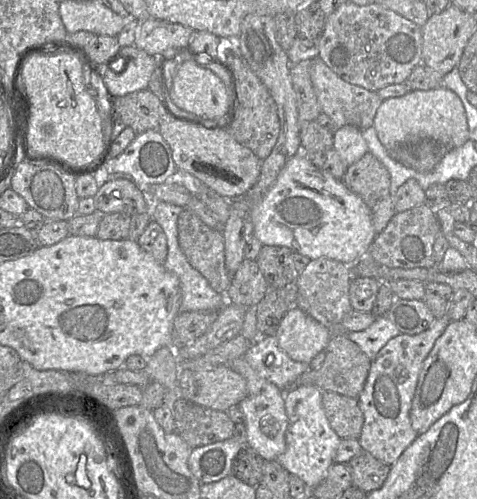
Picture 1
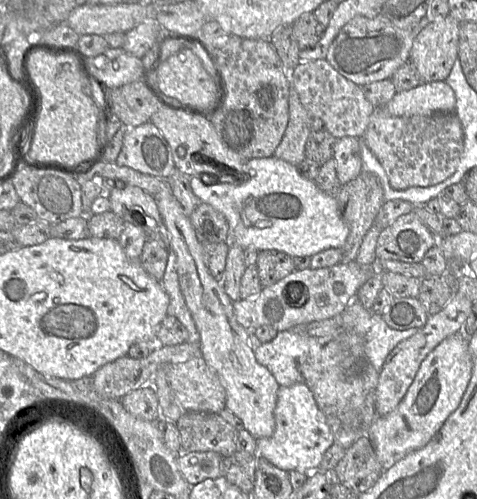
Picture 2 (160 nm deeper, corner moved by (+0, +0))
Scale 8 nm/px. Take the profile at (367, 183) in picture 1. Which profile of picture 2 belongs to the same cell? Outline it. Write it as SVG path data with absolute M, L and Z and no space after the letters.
M361 171L355 179L341 186L336 199L342 219L349 228L341 248L340 263L348 263L356 259L364 236L384 204L384 191L375 173Z

